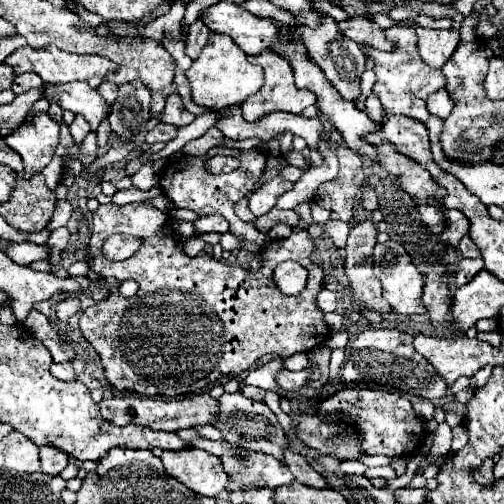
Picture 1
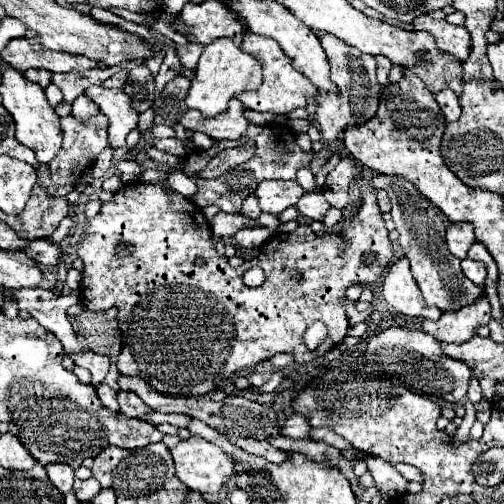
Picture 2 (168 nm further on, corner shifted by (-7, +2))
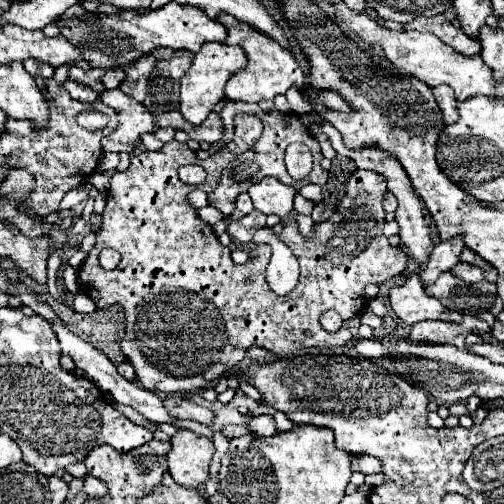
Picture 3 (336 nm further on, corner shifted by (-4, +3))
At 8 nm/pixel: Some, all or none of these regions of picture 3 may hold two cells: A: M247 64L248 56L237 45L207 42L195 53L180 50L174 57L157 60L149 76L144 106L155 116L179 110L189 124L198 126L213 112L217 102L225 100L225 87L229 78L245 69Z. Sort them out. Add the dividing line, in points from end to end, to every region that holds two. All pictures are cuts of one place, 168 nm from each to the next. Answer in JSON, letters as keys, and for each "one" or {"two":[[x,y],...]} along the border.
{"A":{"two":[[193,53],[189,67],[179,79],[179,109]]}}

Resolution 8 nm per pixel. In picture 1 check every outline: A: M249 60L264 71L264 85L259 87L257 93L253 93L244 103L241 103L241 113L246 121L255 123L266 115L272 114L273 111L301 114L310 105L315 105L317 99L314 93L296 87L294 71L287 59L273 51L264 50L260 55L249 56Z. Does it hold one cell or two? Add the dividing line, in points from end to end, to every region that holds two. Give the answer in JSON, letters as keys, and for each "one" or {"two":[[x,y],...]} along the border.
{"A":"one"}

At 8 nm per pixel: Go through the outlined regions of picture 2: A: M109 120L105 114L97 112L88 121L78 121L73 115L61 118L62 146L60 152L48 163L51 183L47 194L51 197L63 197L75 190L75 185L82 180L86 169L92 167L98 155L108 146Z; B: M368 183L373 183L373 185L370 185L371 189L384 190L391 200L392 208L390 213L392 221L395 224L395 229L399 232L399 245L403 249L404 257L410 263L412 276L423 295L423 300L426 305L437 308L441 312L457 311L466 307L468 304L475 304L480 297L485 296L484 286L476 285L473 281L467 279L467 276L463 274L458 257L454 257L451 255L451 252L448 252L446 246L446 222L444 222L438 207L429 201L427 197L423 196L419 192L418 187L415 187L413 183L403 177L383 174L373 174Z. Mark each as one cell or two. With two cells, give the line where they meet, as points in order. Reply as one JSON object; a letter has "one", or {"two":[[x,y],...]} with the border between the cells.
{"A":"one","B":"one"}

